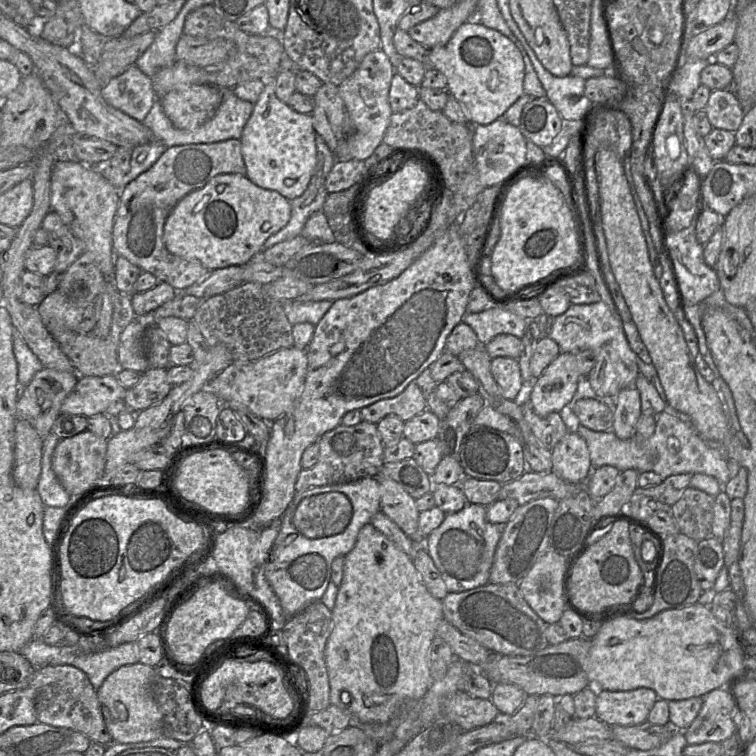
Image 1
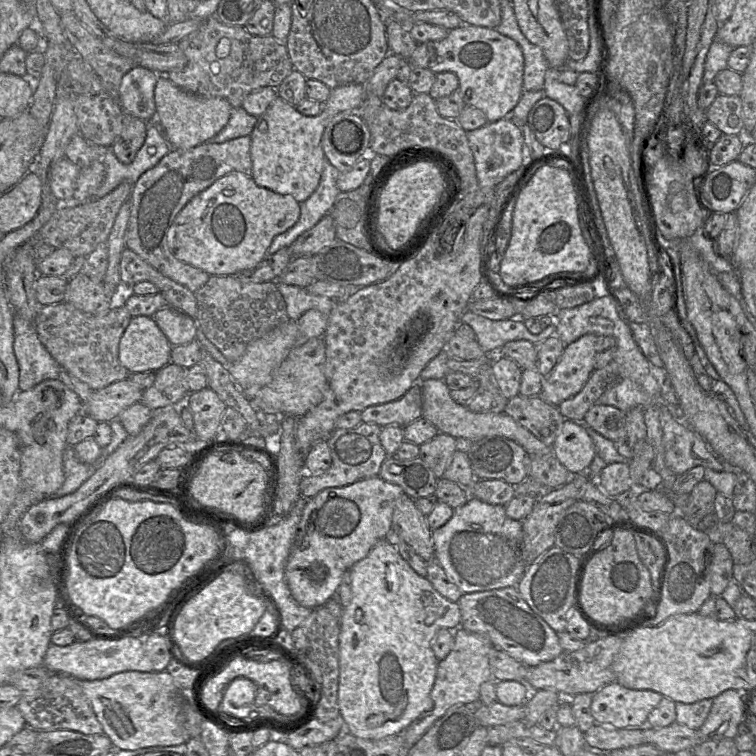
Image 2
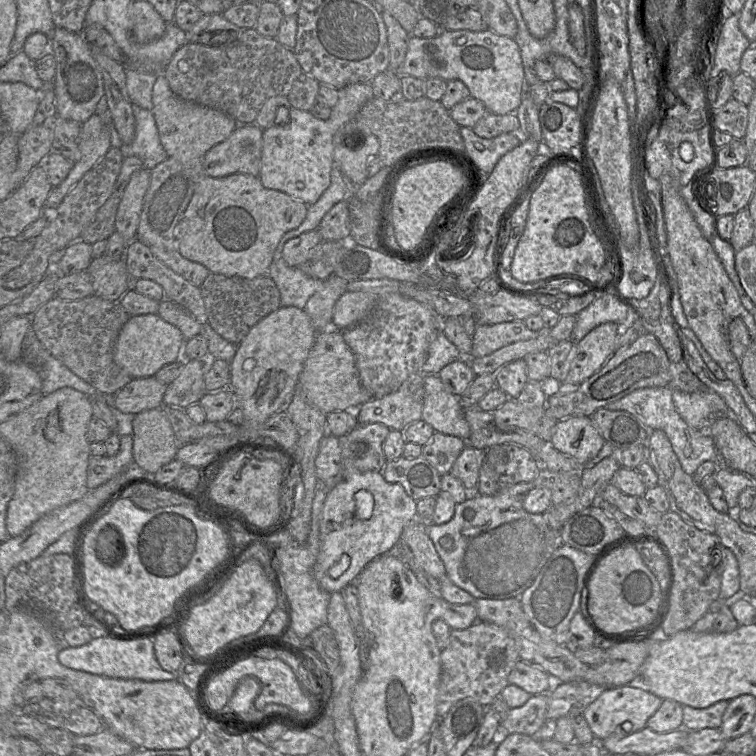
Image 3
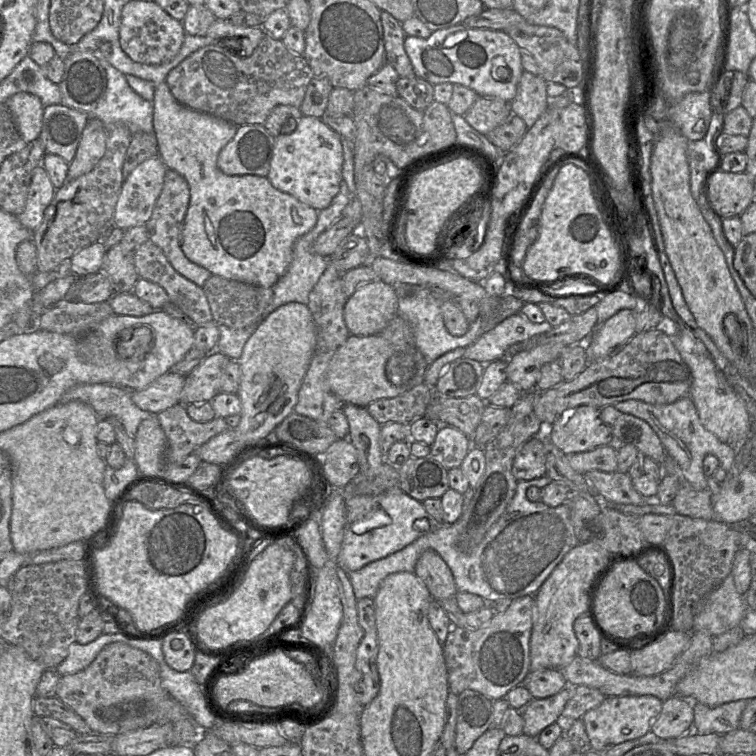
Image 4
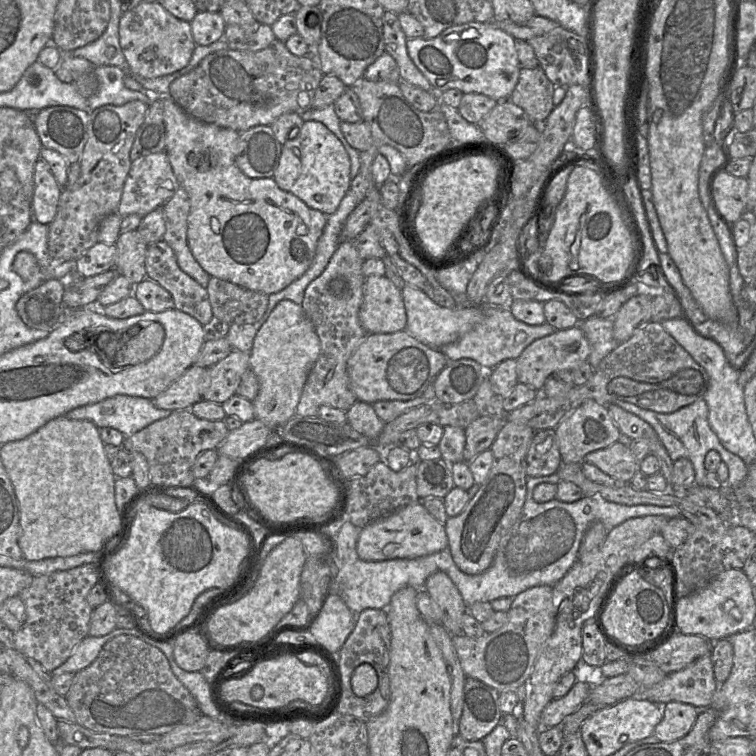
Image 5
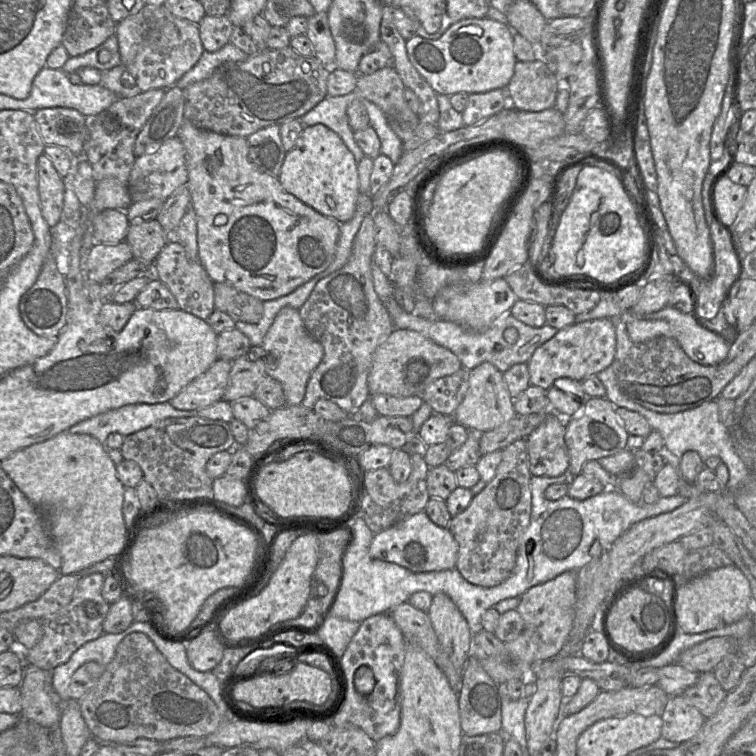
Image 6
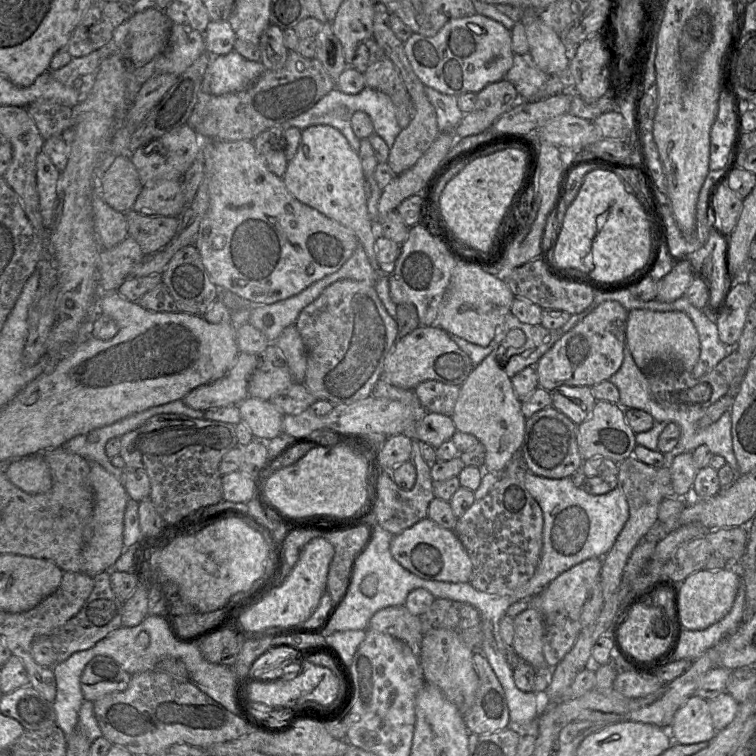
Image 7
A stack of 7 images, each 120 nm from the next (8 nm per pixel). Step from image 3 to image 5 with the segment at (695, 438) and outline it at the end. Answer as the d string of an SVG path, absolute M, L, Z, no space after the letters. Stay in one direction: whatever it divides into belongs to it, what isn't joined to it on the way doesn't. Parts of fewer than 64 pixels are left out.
M703 399L697 400L673 413L658 413L620 400L616 400L612 404L618 405L623 410L630 412L649 423L657 433L659 439L668 452L669 457L673 461L680 458L687 458L690 460L695 471L695 484L707 486L707 471L704 467L704 460L706 454L711 450L717 451L720 454L722 461L728 467L729 477L726 483L727 488L733 489L738 487L746 478L748 473L747 464L742 460L742 458L733 454L721 444L719 438L709 425L708 405Z

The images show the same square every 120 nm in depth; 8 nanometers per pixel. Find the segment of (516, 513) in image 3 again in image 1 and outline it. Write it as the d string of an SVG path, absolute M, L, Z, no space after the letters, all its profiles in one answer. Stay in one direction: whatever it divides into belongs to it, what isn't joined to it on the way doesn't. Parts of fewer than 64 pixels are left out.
M467 503L461 511L446 514L440 526L424 541L423 546L440 572L448 592L464 592L489 583L494 553L505 524L489 522L486 512L484 505Z

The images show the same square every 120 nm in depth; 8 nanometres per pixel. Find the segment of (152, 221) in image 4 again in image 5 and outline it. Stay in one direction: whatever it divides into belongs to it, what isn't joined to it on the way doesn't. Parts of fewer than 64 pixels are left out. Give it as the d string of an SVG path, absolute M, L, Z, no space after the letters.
M180 187L162 207L166 231L163 236L173 250L179 267L201 286L207 288L210 275L195 260L187 241L190 199Z

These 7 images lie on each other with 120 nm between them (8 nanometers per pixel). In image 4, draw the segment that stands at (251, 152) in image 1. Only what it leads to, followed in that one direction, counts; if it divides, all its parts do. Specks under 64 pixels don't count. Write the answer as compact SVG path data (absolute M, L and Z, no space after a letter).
M303 115L289 135L274 138L273 155L267 178L274 188L288 193L300 202L322 211L329 207L339 193L343 180L343 148L341 136L328 127L321 118Z

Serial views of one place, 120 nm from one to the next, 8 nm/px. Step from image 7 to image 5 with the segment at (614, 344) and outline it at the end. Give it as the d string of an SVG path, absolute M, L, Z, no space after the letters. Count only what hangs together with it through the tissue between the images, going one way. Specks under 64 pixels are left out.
M579 325L557 330L553 334L533 341L516 359L518 382L526 384L541 394L546 379L557 371L572 371L586 362L590 353L588 340Z

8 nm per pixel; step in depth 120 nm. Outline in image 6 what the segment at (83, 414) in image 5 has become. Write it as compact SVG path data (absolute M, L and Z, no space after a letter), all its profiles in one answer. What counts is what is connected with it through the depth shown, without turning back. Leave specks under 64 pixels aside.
M170 402L130 404L101 413L72 426L71 434L84 434L97 439L104 447L109 434L128 436L167 418L197 417L199 410L178 410Z

